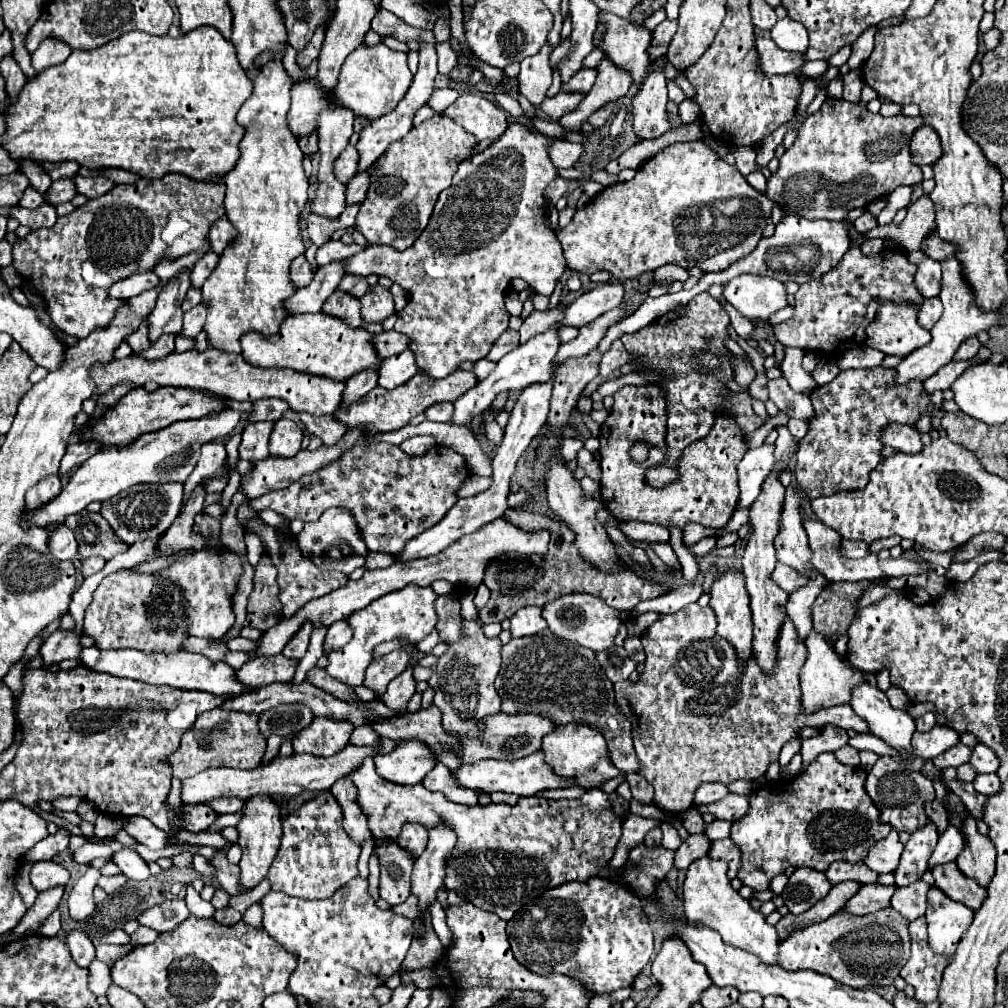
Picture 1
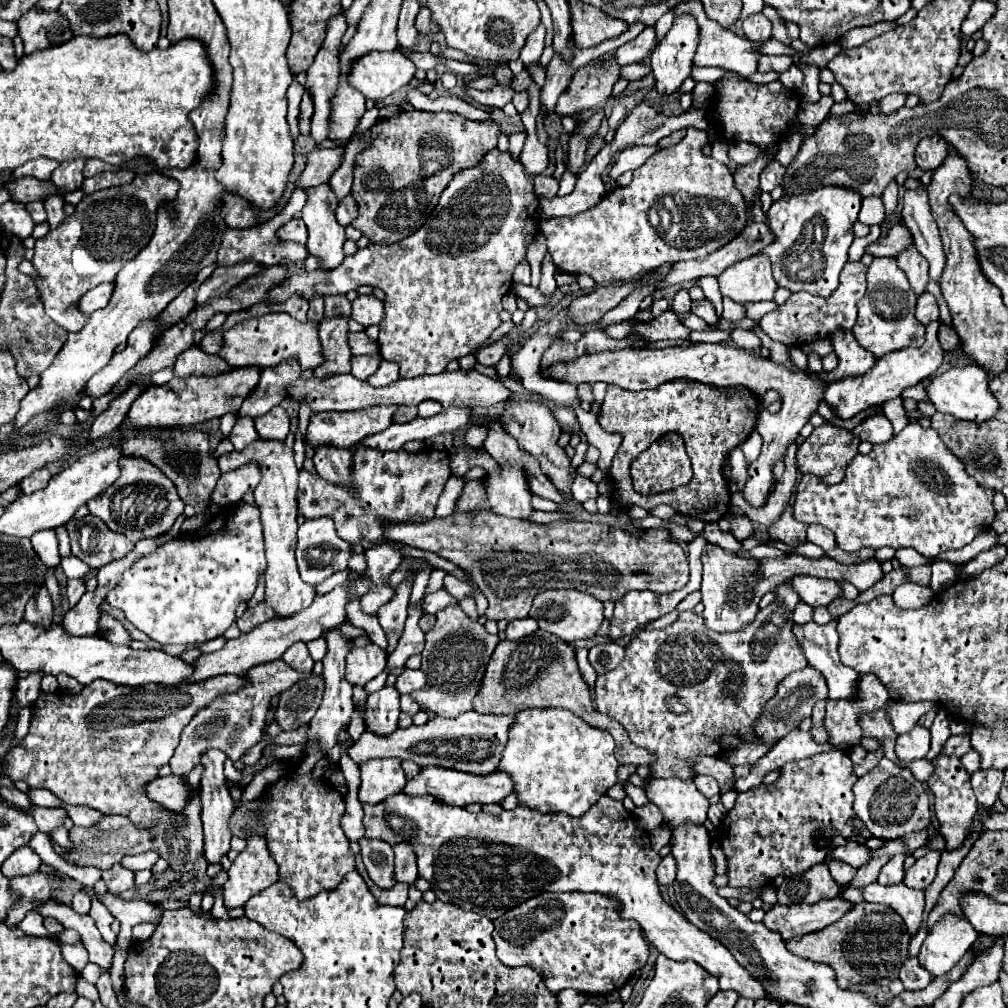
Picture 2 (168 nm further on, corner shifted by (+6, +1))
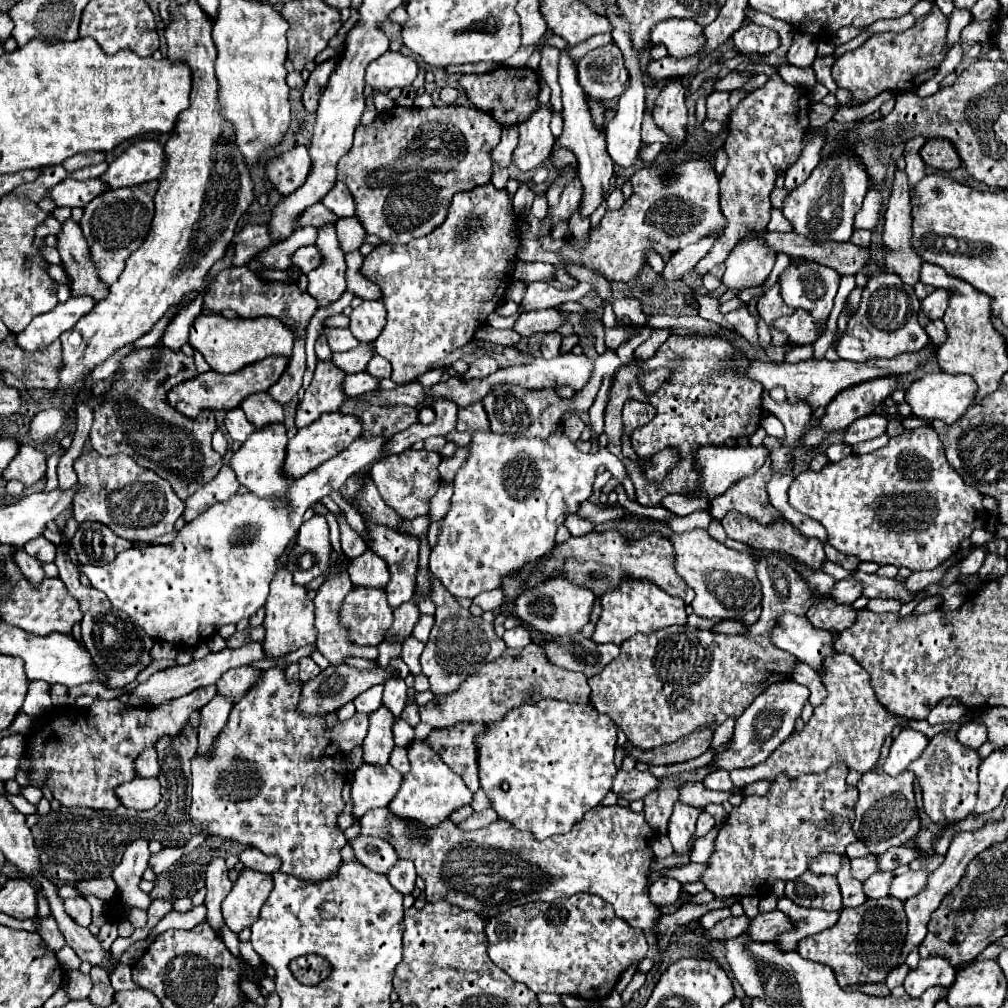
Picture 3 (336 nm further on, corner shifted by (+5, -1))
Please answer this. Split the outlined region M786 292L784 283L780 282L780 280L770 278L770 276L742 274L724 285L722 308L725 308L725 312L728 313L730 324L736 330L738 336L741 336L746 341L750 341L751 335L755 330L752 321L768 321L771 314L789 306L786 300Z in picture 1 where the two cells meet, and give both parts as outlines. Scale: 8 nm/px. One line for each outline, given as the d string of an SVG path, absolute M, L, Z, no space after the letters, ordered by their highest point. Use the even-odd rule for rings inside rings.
M742 274L723 287L722 300L730 302L750 321L768 321L771 314L789 306L784 283L770 276Z
M728 301L722 302L722 308L725 308L725 312L728 313L730 318L730 324L734 327L734 330L738 333L738 336L744 338L746 341L751 340L755 327L749 318L744 317L741 312L738 312L732 304Z

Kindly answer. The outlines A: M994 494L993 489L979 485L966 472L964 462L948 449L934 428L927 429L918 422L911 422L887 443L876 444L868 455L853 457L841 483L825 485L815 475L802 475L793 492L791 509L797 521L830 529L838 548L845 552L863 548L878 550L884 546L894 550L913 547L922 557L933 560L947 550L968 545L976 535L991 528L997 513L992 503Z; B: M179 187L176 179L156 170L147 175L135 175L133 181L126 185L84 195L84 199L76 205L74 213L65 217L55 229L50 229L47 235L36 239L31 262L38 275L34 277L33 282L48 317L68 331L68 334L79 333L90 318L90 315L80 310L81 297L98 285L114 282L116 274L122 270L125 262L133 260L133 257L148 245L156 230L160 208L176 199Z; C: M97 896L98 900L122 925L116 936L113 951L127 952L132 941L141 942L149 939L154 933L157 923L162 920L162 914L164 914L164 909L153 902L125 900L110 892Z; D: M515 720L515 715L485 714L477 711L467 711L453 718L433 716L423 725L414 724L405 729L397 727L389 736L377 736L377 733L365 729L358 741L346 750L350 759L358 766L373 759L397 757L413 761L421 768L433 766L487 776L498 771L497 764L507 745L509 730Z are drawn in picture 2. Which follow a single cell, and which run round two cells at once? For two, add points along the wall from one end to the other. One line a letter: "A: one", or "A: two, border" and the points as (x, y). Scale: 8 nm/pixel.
A: one
B: one
C: two, border (156, 924), (150, 921), (136, 924), (130, 932), (132, 940)
D: one

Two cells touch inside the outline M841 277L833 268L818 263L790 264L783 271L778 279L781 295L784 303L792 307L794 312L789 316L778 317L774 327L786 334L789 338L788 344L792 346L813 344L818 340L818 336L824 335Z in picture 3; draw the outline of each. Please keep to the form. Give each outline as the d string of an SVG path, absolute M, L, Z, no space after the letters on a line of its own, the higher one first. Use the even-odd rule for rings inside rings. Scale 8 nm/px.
M818 263L790 264L779 277L783 301L792 309L803 309L813 316L813 321L818 329L818 336L824 335L827 329L827 320L833 309L833 299L839 289L841 275L833 268L824 267Z
M796 309L789 316L778 317L774 327L786 334L788 344L792 346L813 344L818 340L818 329L813 316L803 309Z

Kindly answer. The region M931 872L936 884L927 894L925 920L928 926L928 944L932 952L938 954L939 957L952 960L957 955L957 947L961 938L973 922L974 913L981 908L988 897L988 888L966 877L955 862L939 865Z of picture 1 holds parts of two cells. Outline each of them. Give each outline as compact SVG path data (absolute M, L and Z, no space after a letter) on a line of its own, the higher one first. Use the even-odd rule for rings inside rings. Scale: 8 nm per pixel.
M955 862L939 865L931 872L936 881L935 888L942 890L942 893L951 900L968 906L975 913L988 897L988 888L981 886L981 883L976 880L966 877Z
M931 887L927 894L928 944L939 957L952 960L964 933L970 928L974 911L962 903L951 900L939 888Z

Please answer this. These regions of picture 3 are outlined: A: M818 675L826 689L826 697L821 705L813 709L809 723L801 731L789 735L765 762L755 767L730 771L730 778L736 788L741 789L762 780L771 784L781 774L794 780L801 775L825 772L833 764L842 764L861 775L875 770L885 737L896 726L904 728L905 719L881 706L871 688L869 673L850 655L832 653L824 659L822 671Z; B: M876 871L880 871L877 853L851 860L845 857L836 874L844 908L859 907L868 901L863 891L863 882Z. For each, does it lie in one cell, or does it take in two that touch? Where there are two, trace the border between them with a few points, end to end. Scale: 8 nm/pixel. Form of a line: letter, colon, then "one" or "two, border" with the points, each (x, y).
A: one
B: two, border (850, 860), (849, 872), (854, 878), (862, 882)

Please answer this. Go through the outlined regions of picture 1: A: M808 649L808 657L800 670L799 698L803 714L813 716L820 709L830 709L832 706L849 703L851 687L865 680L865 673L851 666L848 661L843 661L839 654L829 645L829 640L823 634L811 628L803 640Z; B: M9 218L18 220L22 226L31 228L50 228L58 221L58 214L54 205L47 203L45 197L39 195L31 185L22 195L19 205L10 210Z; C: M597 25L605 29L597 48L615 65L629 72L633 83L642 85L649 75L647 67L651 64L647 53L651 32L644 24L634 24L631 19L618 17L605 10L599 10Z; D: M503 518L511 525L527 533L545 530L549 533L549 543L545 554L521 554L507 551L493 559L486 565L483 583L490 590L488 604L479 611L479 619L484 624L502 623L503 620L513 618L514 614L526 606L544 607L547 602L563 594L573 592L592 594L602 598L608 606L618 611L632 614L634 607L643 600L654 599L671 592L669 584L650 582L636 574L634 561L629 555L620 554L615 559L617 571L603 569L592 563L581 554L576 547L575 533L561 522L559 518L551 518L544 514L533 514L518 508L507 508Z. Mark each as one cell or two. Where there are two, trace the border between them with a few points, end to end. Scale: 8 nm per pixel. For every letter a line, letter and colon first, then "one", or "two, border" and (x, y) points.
A: one
B: two, border (45, 199), (35, 209), (19, 205)
C: one
D: one

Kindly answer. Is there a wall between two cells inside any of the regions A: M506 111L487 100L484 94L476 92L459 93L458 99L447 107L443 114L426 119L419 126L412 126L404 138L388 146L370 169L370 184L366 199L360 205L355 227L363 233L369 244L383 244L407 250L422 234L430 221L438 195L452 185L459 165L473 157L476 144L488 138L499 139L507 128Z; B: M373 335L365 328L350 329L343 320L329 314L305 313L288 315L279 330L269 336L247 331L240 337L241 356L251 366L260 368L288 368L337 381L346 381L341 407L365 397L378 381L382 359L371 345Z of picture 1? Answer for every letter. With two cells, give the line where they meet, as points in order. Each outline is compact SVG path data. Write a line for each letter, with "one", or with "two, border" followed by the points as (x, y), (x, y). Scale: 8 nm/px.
A: two, border (443, 114), (447, 114), (459, 123), (478, 142)
B: two, border (377, 371), (371, 367), (359, 369), (345, 380)

